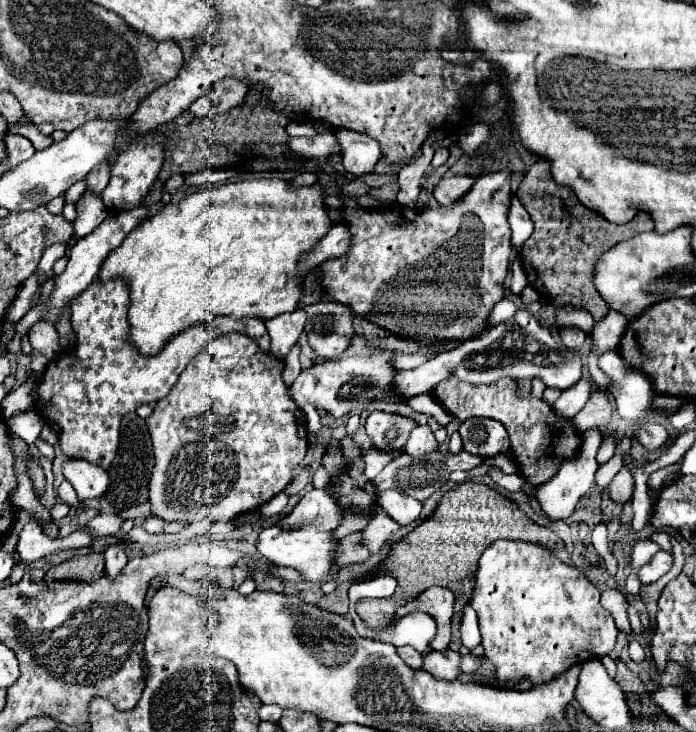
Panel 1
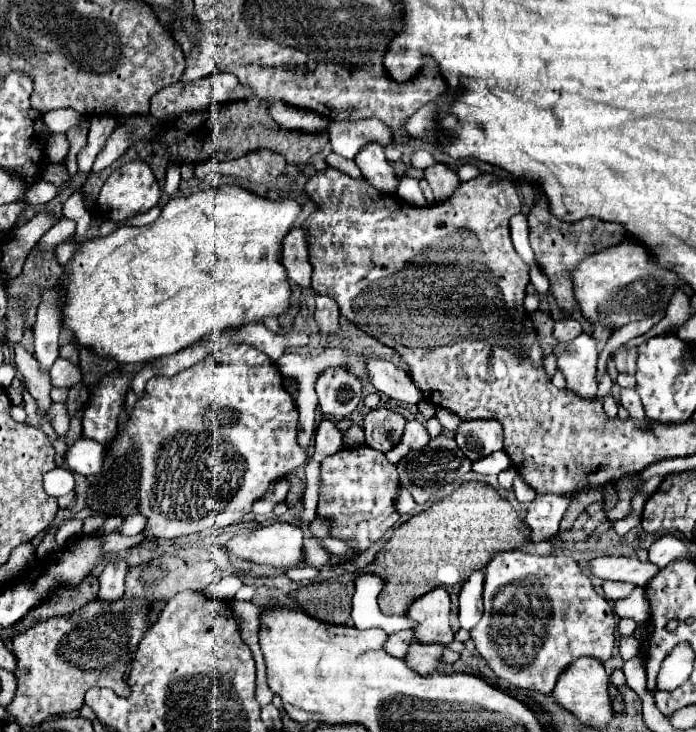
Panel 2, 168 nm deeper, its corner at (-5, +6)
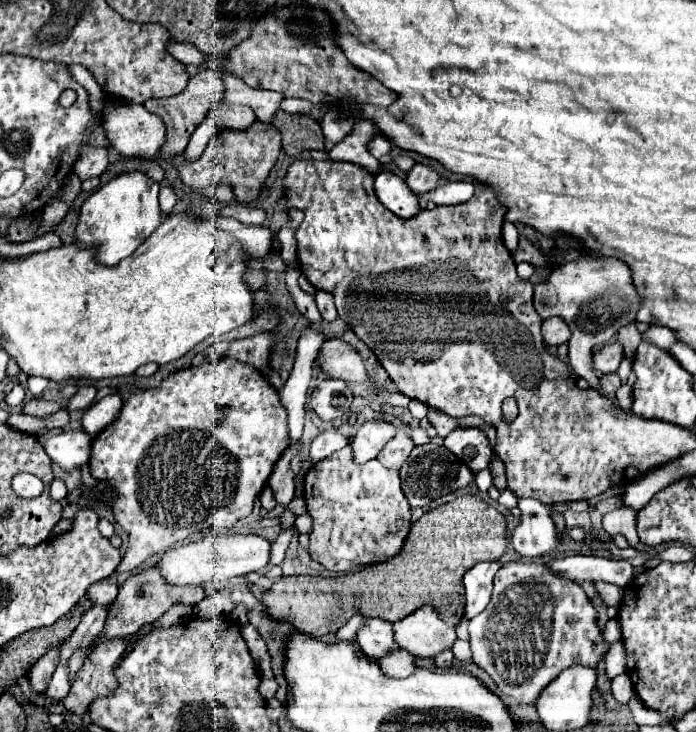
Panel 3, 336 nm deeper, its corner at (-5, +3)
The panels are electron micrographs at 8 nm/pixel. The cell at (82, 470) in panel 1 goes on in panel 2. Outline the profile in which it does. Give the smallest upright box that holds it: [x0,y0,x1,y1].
[65,439,105,475]

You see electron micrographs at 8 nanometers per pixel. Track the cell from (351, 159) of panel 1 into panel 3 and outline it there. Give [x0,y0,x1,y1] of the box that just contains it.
[375,170,419,218]

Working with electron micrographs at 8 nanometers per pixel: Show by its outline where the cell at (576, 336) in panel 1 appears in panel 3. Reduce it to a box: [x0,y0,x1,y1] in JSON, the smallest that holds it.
[541,316,571,346]

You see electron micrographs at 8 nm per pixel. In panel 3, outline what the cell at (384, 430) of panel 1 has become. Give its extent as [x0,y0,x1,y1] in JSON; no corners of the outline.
[353,420,395,464]

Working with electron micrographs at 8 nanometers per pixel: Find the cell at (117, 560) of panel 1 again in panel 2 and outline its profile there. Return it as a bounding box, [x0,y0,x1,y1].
[99,557,127,603]

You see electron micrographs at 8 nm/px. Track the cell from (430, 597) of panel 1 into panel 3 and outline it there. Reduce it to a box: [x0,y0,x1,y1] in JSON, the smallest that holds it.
[393,606,457,656]

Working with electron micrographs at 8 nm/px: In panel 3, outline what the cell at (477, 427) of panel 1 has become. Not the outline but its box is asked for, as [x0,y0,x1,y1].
[443,428,493,472]

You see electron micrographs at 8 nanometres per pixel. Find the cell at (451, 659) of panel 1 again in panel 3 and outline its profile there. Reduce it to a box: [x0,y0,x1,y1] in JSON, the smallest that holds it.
[379,650,417,678]

